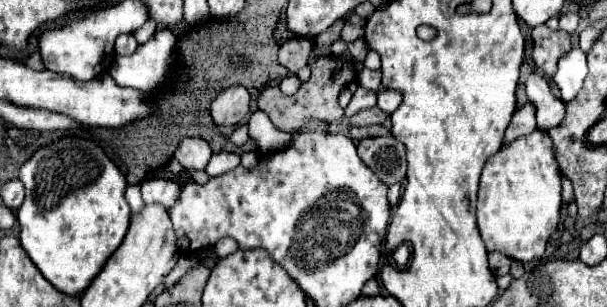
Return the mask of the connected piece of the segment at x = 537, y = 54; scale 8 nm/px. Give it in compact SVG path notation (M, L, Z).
M547 25L533 29L533 61L547 75L553 77L557 61L571 51L571 39L565 31L551 31Z

